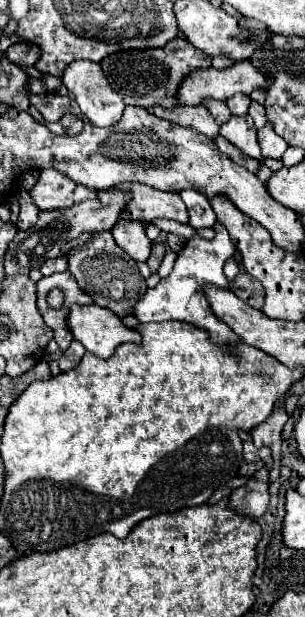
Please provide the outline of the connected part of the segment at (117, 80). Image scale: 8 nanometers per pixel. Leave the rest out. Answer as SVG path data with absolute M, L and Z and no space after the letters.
M175 38L169 42L165 48L153 48L153 50L131 50L131 52L119 52L115 56L107 56L101 66L105 76L109 78L113 90L121 94L125 104L141 106L141 108L153 108L153 106L165 106L173 108L179 106L177 100L173 98L173 90L177 90L177 82L189 70L197 68L209 68L211 66L211 56L205 54L203 50L195 48L187 40Z

